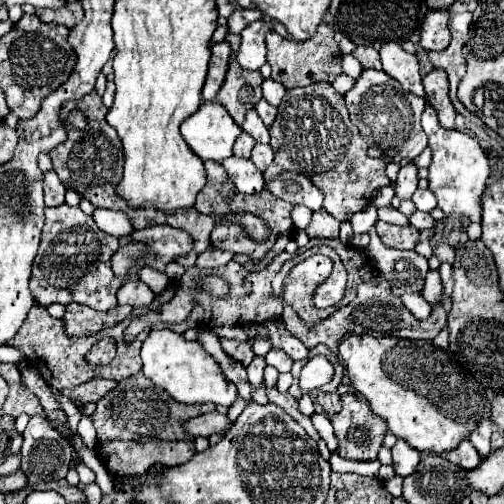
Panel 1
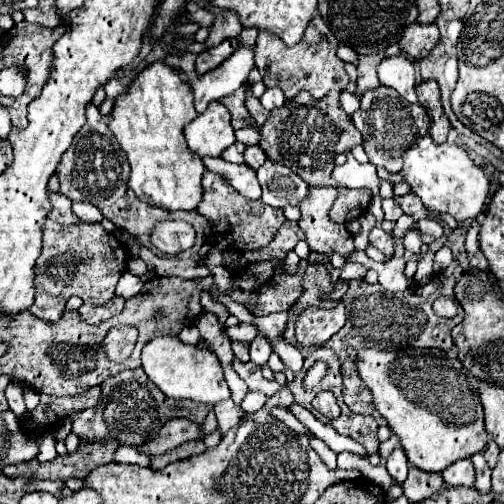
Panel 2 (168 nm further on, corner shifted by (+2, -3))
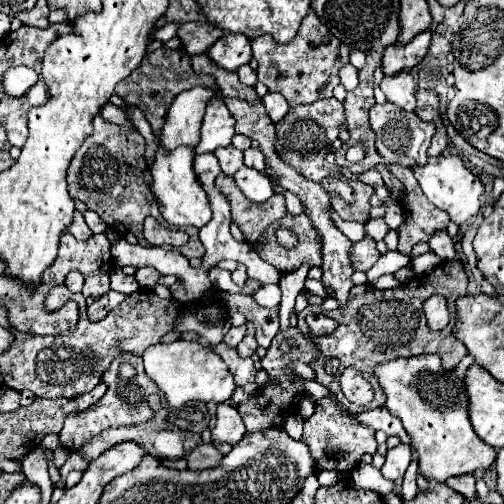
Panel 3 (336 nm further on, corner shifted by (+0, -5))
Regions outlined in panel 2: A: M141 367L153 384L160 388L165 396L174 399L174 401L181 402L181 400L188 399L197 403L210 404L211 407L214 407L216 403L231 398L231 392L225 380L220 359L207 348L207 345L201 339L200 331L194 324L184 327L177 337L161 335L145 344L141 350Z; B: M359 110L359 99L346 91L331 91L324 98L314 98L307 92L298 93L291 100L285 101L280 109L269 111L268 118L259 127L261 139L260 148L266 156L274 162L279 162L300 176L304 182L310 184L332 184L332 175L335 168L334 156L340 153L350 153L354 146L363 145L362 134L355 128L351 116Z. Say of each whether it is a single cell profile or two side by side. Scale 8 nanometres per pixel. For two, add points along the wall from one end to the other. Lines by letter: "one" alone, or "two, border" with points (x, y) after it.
A: two, border (177, 336), (182, 342), (190, 344), (200, 344), (203, 342)
B: two, border (341, 91), (339, 103), (350, 117)

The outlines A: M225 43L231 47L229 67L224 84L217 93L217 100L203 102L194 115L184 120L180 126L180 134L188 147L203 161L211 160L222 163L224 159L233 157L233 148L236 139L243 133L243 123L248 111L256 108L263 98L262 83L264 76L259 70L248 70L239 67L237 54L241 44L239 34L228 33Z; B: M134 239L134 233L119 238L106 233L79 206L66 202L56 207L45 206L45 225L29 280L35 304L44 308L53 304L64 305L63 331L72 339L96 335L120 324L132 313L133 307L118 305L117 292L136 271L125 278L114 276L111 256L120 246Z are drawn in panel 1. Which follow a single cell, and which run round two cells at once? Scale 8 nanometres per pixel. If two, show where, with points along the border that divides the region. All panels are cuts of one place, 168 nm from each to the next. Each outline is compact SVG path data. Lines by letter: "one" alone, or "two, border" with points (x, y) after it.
A: two, border (217, 100), (228, 114), (240, 127)
B: two, border (64, 305), (70, 302), (77, 302), (98, 310), (108, 310), (117, 305)

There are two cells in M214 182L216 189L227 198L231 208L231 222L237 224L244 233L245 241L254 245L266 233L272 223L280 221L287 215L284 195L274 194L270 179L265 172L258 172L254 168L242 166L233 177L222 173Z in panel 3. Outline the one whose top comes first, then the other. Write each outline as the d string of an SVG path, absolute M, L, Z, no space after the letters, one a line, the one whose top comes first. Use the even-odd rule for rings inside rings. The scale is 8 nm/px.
M242 166L233 175L234 183L244 196L254 203L262 203L274 195L270 179L265 172L258 172L254 168Z
M222 173L214 182L216 189L227 198L231 208L231 222L244 233L245 241L254 245L272 223L287 215L284 195L274 194L262 203L248 200L233 177Z

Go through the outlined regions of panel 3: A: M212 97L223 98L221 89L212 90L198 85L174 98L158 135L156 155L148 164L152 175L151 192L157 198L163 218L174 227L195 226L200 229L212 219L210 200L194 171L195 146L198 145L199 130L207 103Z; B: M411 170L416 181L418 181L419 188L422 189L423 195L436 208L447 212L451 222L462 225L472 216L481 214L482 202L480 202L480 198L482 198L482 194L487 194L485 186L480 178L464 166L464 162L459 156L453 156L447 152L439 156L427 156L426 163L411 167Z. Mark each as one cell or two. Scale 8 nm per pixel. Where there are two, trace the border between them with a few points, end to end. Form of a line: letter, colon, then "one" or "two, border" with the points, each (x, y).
A: two, border (159, 143), (161, 142), (168, 149), (173, 149), (183, 144), (189, 144), (194, 147)
B: one

